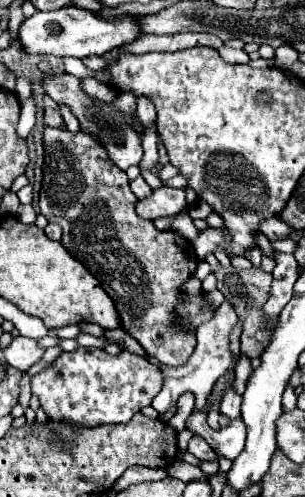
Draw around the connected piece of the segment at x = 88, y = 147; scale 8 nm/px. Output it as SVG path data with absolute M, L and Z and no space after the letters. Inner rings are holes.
M66 127L44 129L44 181L40 191L40 213L48 221L58 223L64 229L62 245L70 251L74 259L88 267L88 271L98 277L102 289L110 295L116 305L120 327L134 337L142 349L164 365L180 367L188 361L196 347L196 337L192 327L182 325L176 307L180 303L182 285L194 275L198 257L194 255L192 243L176 231L158 231L152 221L140 219L134 211L136 197L130 191L128 177L122 169L114 167L108 159L106 149L88 133L70 133Z

